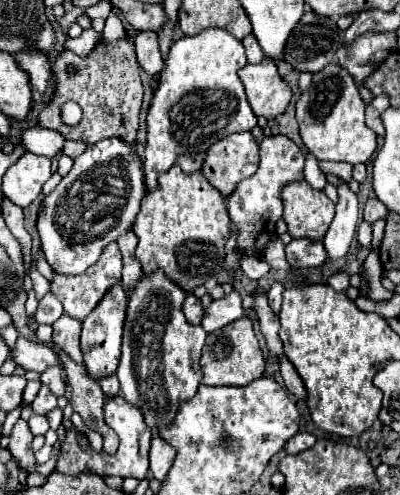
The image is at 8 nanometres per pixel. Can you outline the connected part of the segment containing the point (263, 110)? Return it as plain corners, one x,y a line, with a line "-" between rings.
271,58
243,66
239,70
239,78
255,116
263,116
267,120
275,118
283,114
291,102
291,88
277,74
277,66

